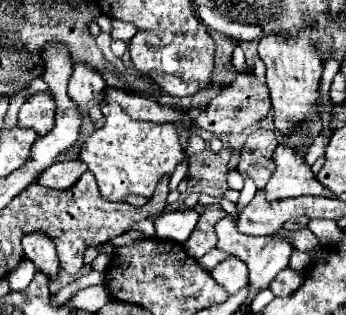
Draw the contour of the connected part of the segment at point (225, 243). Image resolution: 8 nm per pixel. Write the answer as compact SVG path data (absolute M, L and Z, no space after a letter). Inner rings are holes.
M225 217L216 223L216 235L218 235L216 249L224 251L228 255L234 255L248 265L248 271L250 271L250 295L248 295L248 299L254 299L262 289L266 289L270 285L270 281L276 277L276 273L280 273L282 269L288 267L290 255L294 251L294 245L288 239L278 237L278 235L274 235L274 237L242 235L240 231L236 231L235 221L232 217Z

